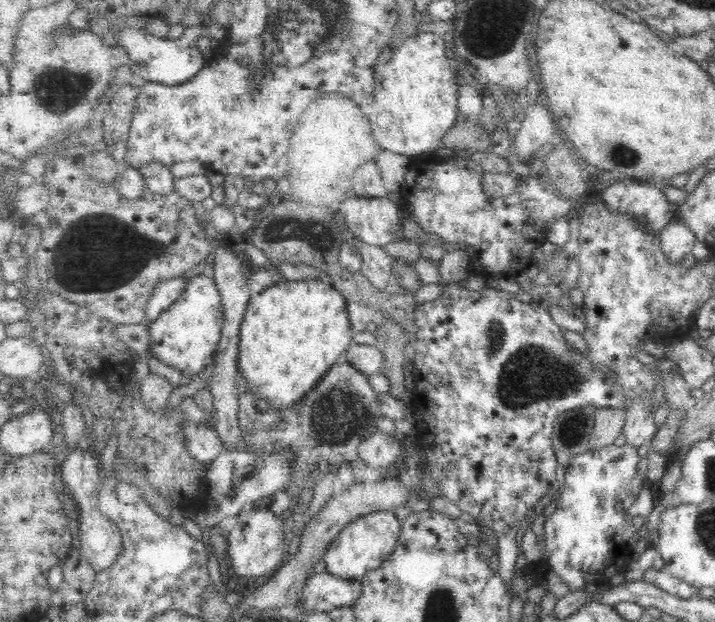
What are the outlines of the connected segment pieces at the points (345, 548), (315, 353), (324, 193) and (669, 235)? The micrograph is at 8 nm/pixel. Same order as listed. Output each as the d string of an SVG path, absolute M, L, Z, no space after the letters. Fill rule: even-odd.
M394 511L374 512L348 524L324 553L321 569L342 579L361 580L368 572L378 568L396 548L401 533L401 522Z
M320 277L279 282L251 298L241 324L239 340L239 370L251 391L260 398L269 400L272 408L288 408L302 400L304 392L310 390L332 364L343 359L352 342L347 302L337 285Z
M338 92L322 94L312 100L298 118L286 153L289 172L284 189L309 205L336 207L353 188L357 168L376 158L380 145L374 138L367 116L354 100Z
M678 219L672 220L658 232L662 244L662 251L674 262L682 260L690 254L697 238L695 234Z

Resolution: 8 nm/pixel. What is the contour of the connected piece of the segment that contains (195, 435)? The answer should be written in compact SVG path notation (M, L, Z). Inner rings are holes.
M184 422L183 433L186 435L186 449L190 457L206 469L210 468L210 464L224 451L223 442L211 424Z

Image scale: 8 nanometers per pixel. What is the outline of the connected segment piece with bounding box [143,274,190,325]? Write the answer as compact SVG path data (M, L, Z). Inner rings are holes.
M190 274L161 282L152 292L152 296L144 306L144 323L146 325L158 320L158 317L180 298L180 293L186 288Z

